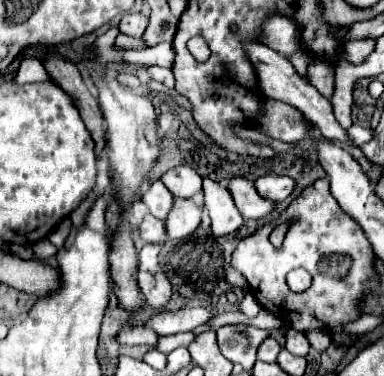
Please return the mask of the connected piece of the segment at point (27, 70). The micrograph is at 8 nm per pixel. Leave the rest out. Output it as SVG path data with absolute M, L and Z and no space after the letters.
M26 56L18 68L18 74L16 74L16 82L20 84L28 84L28 82L42 82L46 80L48 74L42 66L42 62L34 56Z

